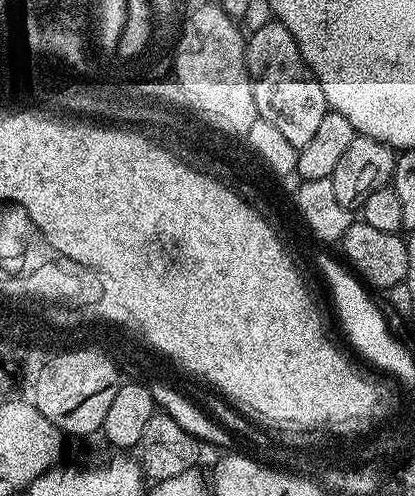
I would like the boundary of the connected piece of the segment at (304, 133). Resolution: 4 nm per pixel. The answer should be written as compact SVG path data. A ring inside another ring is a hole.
M273 20L250 31L245 38L245 64L247 75L253 84L253 100L257 103L259 117L275 125L296 150L303 150L305 144L313 140L329 107L317 76L313 76L313 72L305 64L301 48L297 48L297 40L293 40L289 28Z

